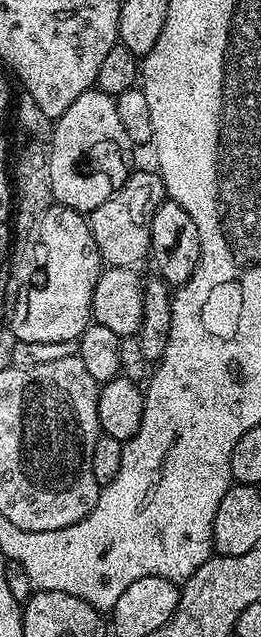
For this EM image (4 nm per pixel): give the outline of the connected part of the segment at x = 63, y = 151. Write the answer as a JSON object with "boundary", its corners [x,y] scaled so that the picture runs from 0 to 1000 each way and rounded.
{"boundary":[[[372,137],[322,143],[322,149],[207,190],[192,273],[211,317],[318,338],[345,336],[383,319],[429,312],[437,301],[498,279],[498,239],[517,234],[460,195],[437,152],[387,146]]]}

